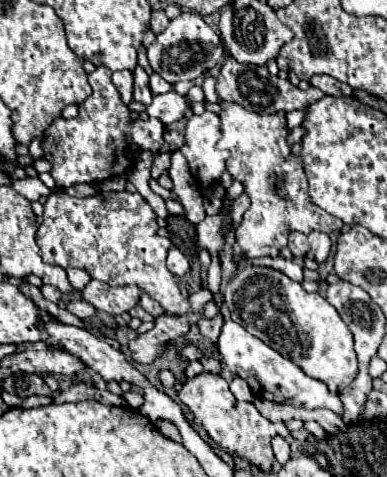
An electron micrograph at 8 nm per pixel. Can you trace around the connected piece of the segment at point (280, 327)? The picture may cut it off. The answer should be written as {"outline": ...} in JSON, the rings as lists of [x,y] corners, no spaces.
{"outline":[[[240,267],[224,291],[232,321],[262,339],[282,357],[292,359],[308,377],[324,381],[332,393],[348,387],[358,375],[354,339],[338,311],[318,293],[306,293],[300,283],[270,267]]]}

